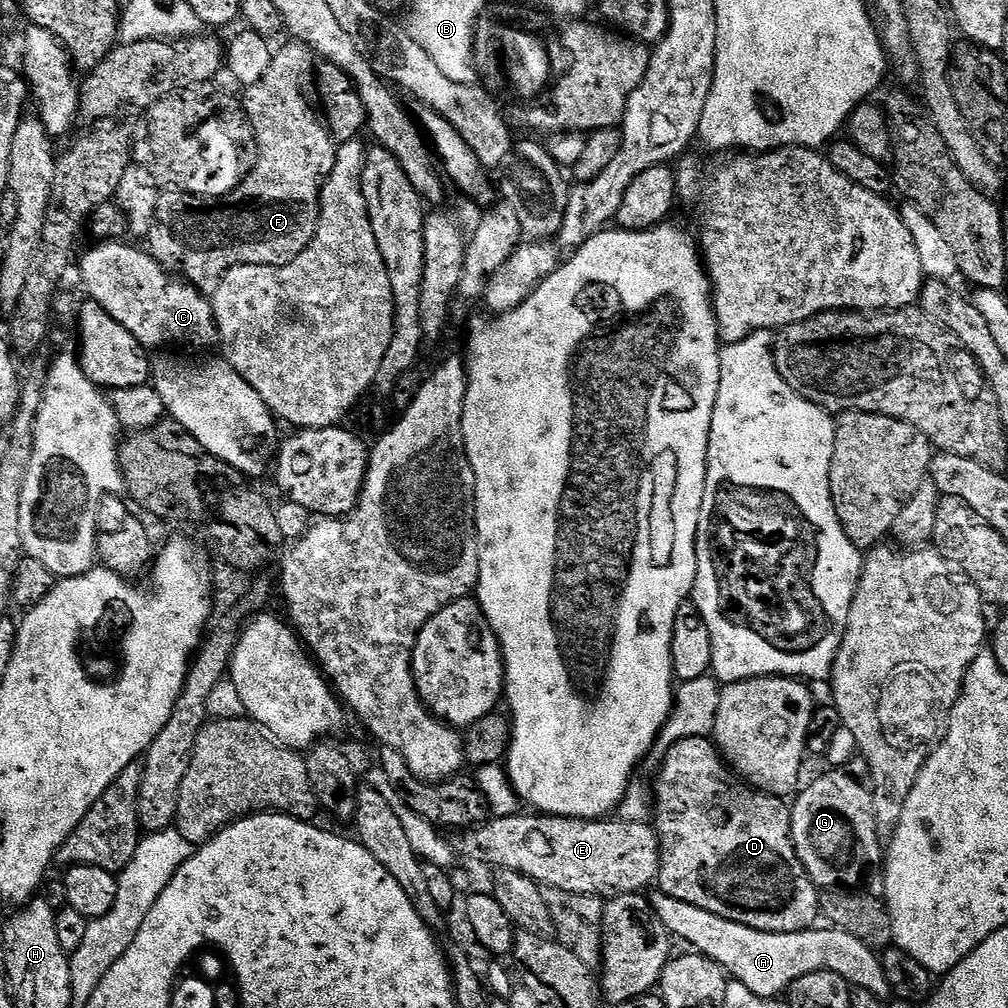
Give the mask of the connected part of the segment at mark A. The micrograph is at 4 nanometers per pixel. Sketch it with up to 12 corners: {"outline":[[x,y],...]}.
{"outline":[[659,890],[677,941],[771,1000],[815,972],[892,996],[877,949],[831,926],[742,926]]}

